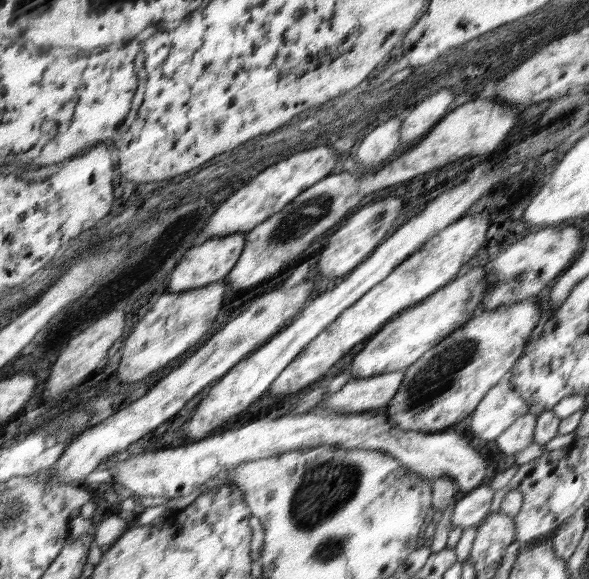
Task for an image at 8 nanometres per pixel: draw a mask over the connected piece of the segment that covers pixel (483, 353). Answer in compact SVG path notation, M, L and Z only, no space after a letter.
M535 297L516 302L511 306L500 306L489 312L478 312L461 329L451 333L439 345L423 353L418 361L406 368L405 380L390 402L391 406L387 406L385 410L389 423L403 430L421 433L437 433L445 431L449 426L453 428L455 424L461 424L461 420L465 420L465 416L471 414L471 410L482 403L483 397L504 376L509 375L514 364L525 352L525 346L534 337L533 332L542 315L543 310L541 311Z

